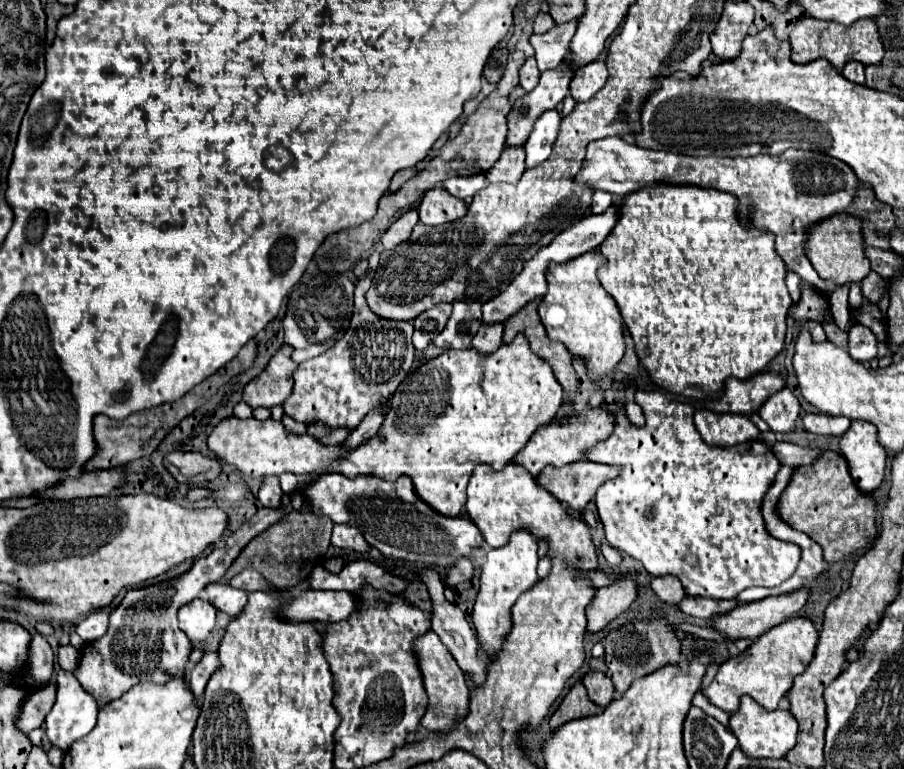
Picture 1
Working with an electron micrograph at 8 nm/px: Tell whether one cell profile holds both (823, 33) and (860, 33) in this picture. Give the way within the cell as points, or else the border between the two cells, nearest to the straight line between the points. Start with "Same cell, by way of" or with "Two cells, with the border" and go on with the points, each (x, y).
Same cell, by way of (842, 35)

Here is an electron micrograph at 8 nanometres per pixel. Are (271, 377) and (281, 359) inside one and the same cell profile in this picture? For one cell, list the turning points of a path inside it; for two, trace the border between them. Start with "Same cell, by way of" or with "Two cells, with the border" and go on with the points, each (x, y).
Same cell, by way of (282, 368)

